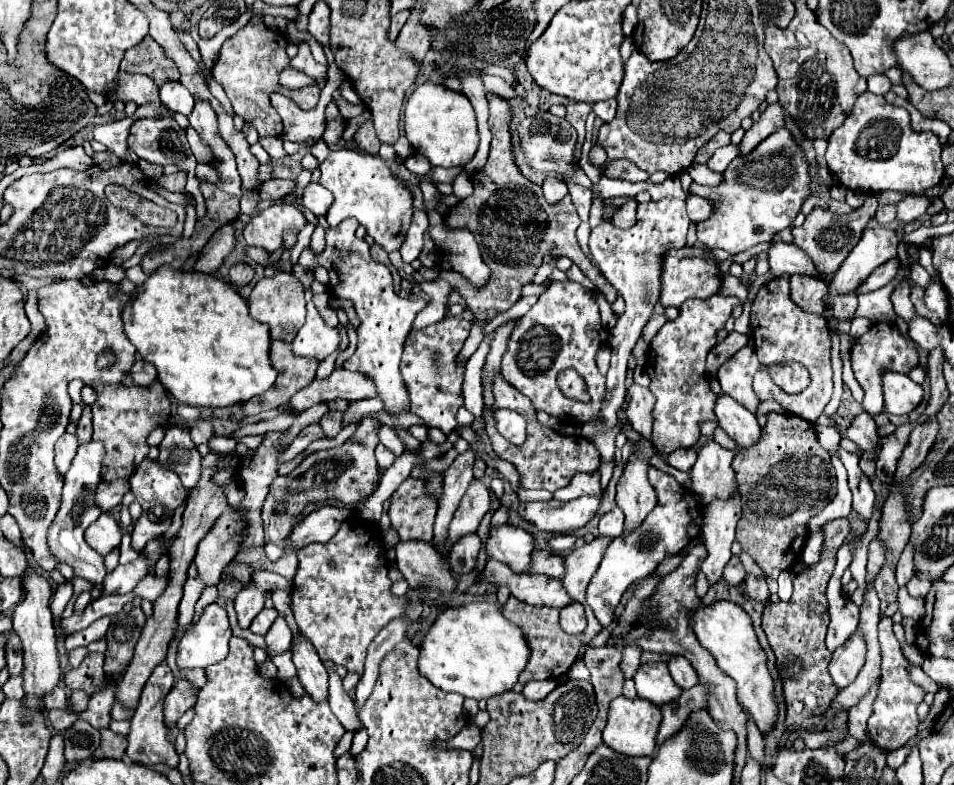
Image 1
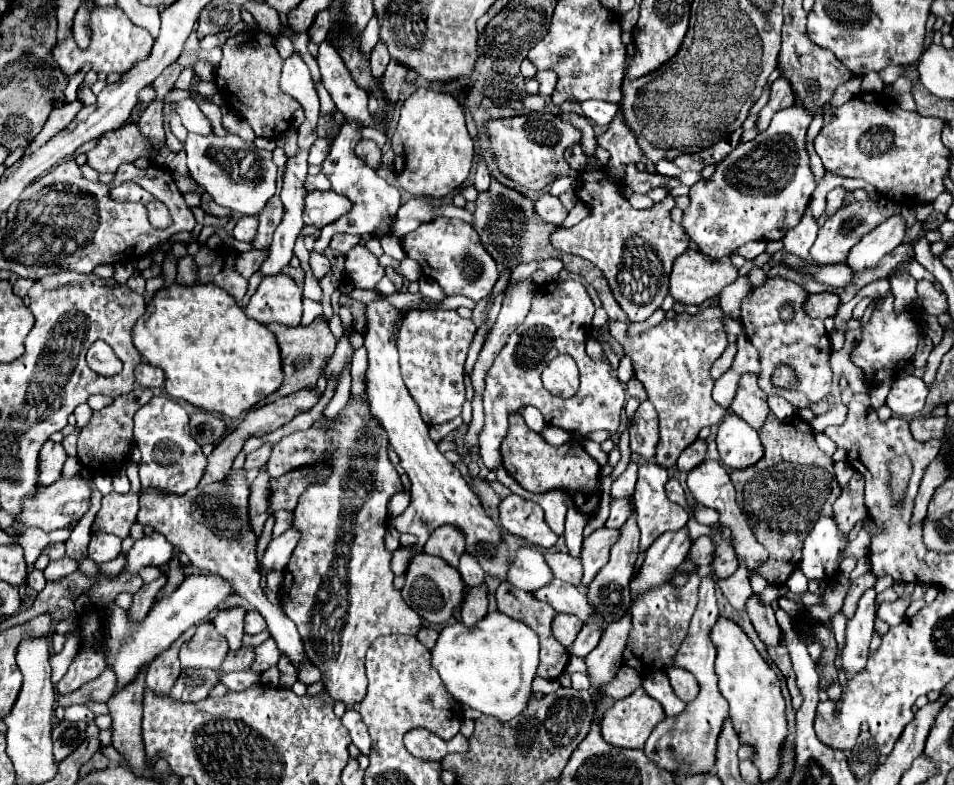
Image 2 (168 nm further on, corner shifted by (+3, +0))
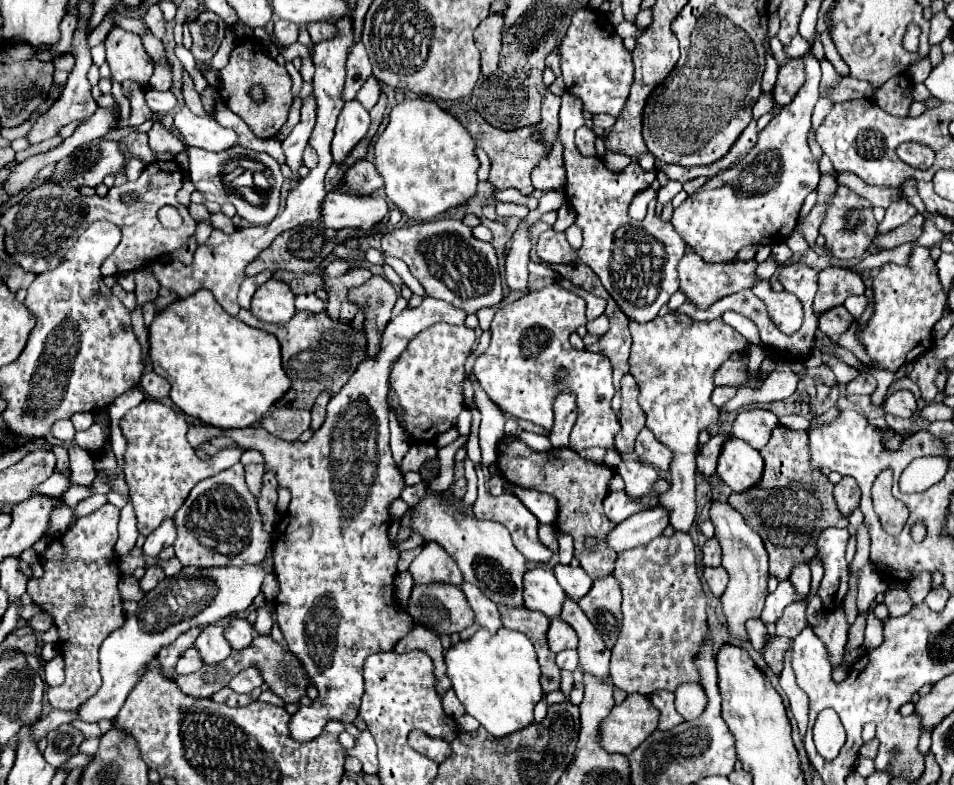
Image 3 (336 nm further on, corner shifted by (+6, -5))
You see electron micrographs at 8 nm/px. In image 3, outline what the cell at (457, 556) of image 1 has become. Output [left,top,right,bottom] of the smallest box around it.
[462,582,502,634]

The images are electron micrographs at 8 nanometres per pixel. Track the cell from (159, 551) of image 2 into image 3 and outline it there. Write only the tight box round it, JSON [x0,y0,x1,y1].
[142,518,176,556]

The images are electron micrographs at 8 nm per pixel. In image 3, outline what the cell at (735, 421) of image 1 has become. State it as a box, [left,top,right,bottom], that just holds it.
[716,438,764,492]

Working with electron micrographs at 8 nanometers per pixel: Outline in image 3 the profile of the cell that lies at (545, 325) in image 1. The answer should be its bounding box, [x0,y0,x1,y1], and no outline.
[474,284,620,452]

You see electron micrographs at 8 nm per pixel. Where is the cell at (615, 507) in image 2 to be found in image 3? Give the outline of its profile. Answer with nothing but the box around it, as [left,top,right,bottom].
[604,490,644,524]

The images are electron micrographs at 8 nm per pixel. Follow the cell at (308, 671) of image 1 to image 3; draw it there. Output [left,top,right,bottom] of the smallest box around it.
[174,464,270,566]

